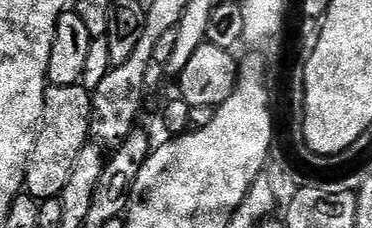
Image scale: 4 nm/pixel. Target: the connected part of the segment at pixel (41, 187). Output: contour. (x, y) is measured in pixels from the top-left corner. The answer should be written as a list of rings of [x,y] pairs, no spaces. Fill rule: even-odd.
[[[47,86],[46,108],[34,141],[34,151],[30,154],[30,163],[26,167],[25,194],[39,201],[61,196],[64,185],[68,185],[68,177],[72,177],[72,169],[80,157],[80,151],[91,138],[90,119],[93,115],[94,101],[91,92],[85,87]]]

